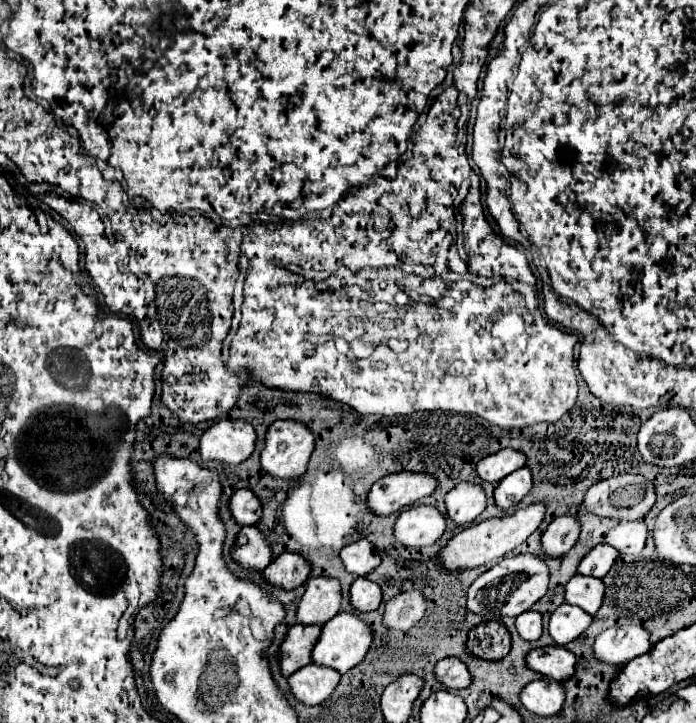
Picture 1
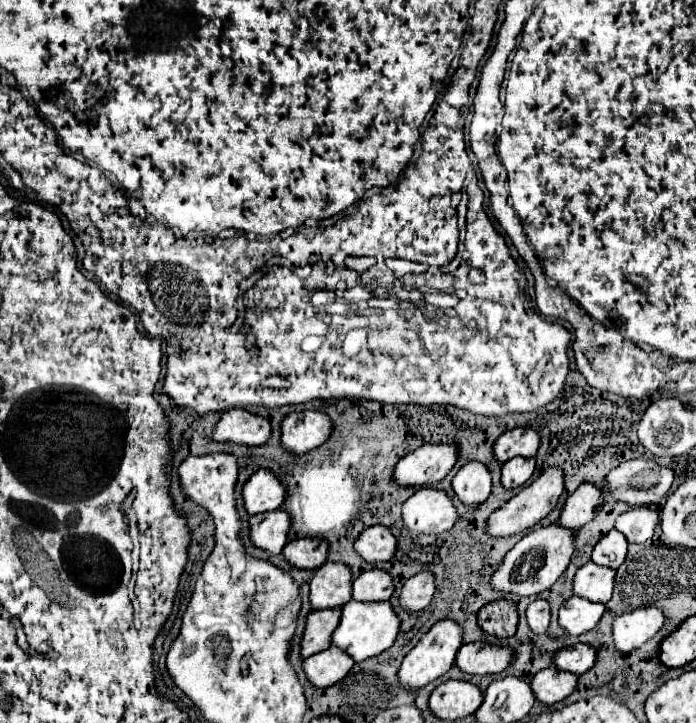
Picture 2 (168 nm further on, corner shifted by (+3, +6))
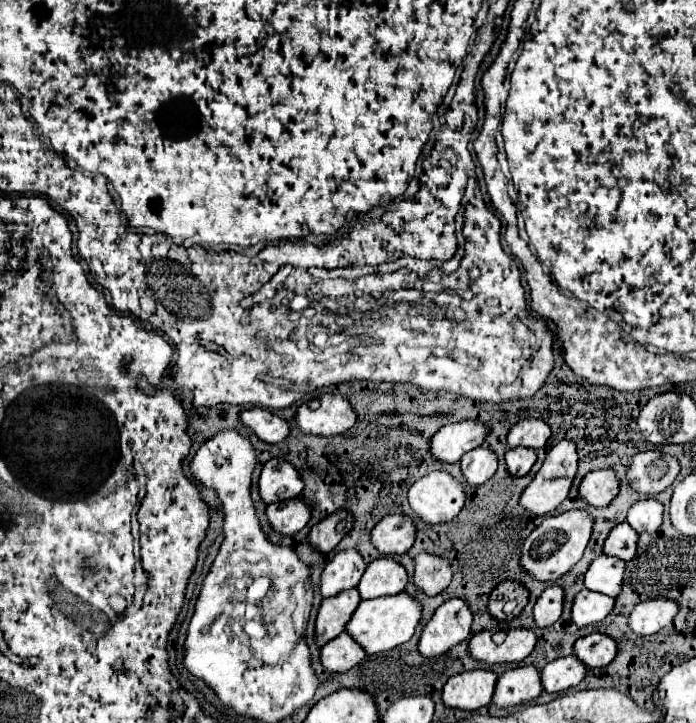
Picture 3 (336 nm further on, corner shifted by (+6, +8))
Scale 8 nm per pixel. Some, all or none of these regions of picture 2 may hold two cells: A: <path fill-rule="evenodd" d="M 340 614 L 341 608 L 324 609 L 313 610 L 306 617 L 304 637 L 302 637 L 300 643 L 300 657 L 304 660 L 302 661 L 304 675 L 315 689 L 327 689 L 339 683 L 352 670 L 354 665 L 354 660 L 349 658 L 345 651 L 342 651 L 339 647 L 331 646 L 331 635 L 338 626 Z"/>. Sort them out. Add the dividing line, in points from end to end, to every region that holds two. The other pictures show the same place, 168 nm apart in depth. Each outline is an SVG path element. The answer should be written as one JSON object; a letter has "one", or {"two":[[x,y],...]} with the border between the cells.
{"A":{"two":[[331,646],[317,652],[303,659]]}}

